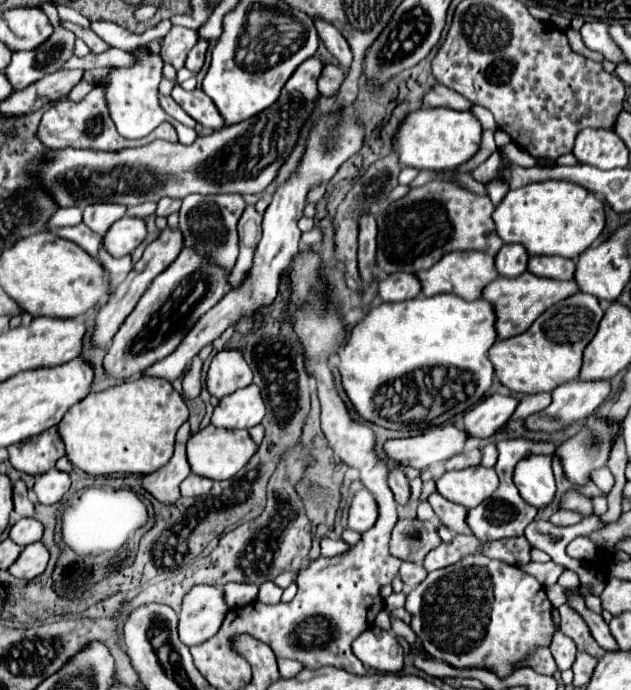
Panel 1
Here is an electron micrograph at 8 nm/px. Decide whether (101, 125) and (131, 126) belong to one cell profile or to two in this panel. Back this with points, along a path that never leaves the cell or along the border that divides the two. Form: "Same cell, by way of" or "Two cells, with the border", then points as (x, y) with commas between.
Two cells, with the border (98, 86), (103, 87), (110, 118), (114, 121), (119, 135), (122, 135), (124, 138), (132, 140), (145, 139), (160, 124), (170, 123), (171, 125)

